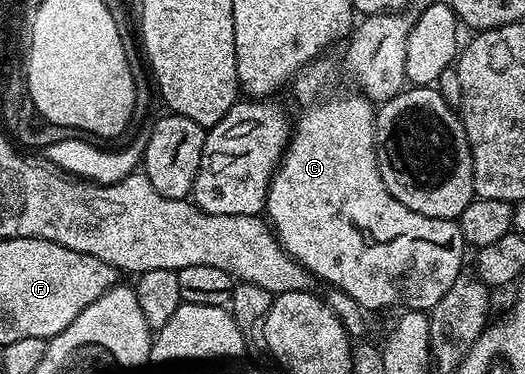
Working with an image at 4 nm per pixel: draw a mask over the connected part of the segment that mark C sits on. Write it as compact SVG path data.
M314 67L304 74L298 75L292 81L291 89L301 100L313 100L301 112L301 117L296 117L291 128L289 144L285 148L285 155L277 165L277 172L273 181L269 183L269 193L265 199L264 215L276 234L278 242L288 256L301 263L310 274L318 281L326 280L326 285L346 292L355 302L359 302L362 309L369 308L397 308L396 310L428 310L451 290L457 276L462 275L461 263L465 260L467 245L463 238L463 230L457 220L444 220L443 218L427 218L427 214L415 214L415 210L407 210L403 202L399 202L389 191L377 169L377 126L375 123L375 104L368 96L360 91L341 92L336 86L329 84L329 76L323 69Z

